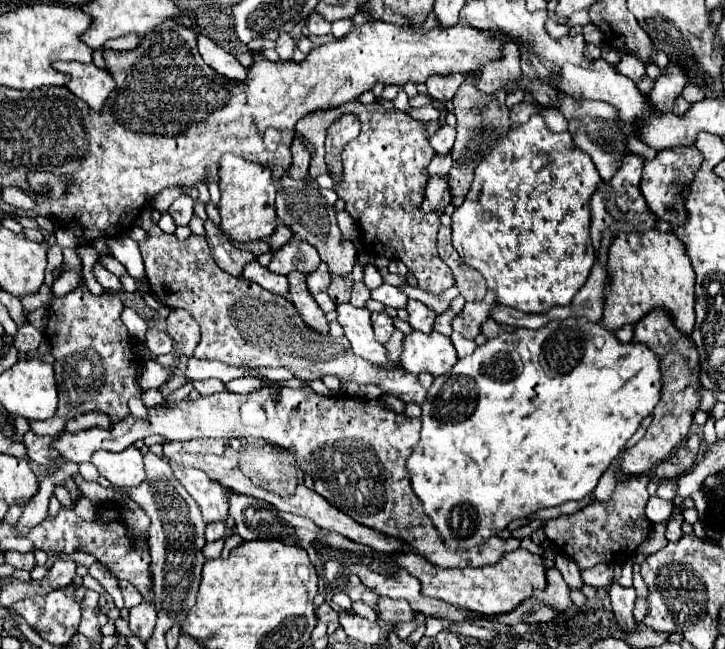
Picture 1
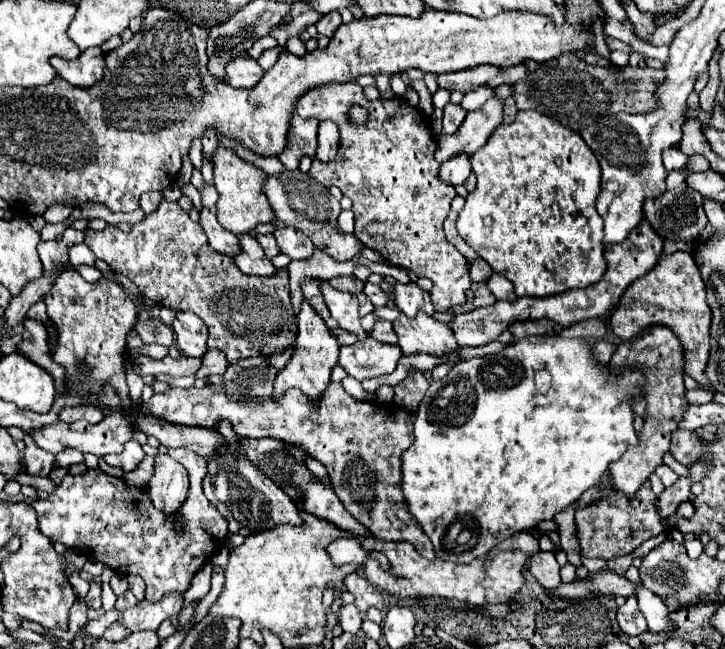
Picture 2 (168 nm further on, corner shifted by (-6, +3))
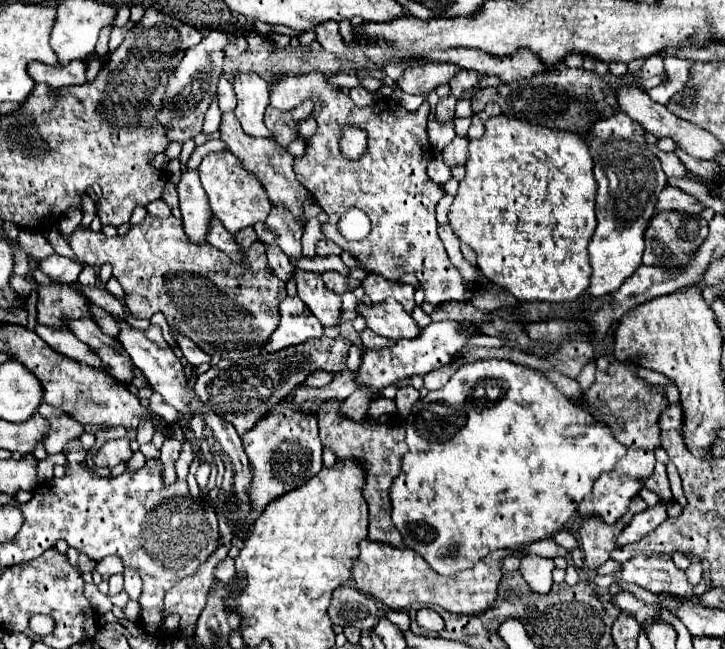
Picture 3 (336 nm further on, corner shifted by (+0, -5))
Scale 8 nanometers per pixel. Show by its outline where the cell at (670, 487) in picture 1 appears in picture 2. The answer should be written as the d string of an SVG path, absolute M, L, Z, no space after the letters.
M659 465L655 473L659 475L659 479L663 481L663 485L665 485L665 487L671 487L671 485L679 479L679 475L677 475L671 467L667 467L667 465Z

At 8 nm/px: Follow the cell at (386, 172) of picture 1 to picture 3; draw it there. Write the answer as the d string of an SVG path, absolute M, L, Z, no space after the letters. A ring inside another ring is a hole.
M315 71L307 75L287 75L269 85L269 101L279 111L289 111L297 103L301 103L301 99L313 99L313 103L317 105L317 111L313 113L317 121L317 133L307 141L305 155L295 159L293 169L297 171L297 179L301 181L301 185L305 185L305 189L315 197L321 209L325 209L325 213L329 215L327 223L321 227L323 235L335 241L341 249L349 251L357 259L359 267L367 273L377 273L385 279L399 279L399 275L403 273L415 273L424 289L425 301L431 305L439 305L447 301L469 301L473 287L463 277L459 277L459 271L449 261L447 251L437 235L435 205L445 195L445 191L441 185L433 183L427 175L427 163L431 161L431 151L433 151L427 139L427 117L431 113L431 105L423 101L423 105L417 111L407 111L395 99L389 97L389 99L379 99L369 107L355 107L349 95L345 95L337 87L331 87L325 81L325 75L315 73ZM345 123L357 123L359 127L365 127L365 131L369 133L367 153L359 161L353 161L353 163L349 163L347 159L341 159L341 151L337 149L337 139ZM347 207L359 207L369 215L373 227L367 239L347 241L337 233L337 221L345 213Z

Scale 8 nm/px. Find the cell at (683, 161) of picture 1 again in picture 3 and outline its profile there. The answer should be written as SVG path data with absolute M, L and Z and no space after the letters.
M663 211L661 215L653 217L647 231L645 231L645 253L643 253L643 263L645 265L655 265L655 267L665 267L665 269L677 269L681 265L687 265L695 251L701 247L709 233L709 225L703 217L691 217L691 215L681 215L673 211Z

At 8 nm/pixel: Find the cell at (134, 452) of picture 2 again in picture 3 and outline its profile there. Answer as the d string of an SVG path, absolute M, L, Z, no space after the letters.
M113 439L113 441L107 441L93 457L93 463L95 465L101 465L101 467L115 467L119 465L121 461L129 461L133 455L131 447L129 447L129 439Z

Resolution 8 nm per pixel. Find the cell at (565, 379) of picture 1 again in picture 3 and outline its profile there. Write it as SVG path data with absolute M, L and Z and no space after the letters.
M475 361L467 363L457 373L449 379L449 383L437 391L429 391L425 399L417 401L411 409L411 415L407 417L407 445L409 451L401 459L401 473L395 477L389 497L391 497L391 519L397 531L401 533L405 545L419 553L433 571L439 575L455 575L457 571L471 569L477 561L481 561L487 553L495 549L509 549L509 547L519 547L519 545L529 545L541 539L553 537L561 527L567 523L567 519L577 511L577 505L585 495L591 491L591 483L603 473L613 469L617 459L625 455L625 447L617 443L611 435L609 429L603 423L597 423L593 415L583 411L579 405L571 403L561 391L555 389L555 385L543 377L539 371L515 365L511 361Z

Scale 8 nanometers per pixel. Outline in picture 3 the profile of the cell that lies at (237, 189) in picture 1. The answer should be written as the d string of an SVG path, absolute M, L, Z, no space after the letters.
M219 151L219 153L205 155L197 171L201 175L201 185L207 193L213 215L217 219L221 219L221 223L225 225L225 229L231 235L235 235L237 231L241 231L269 215L271 203L269 203L267 191L263 189L259 179L255 175L251 175L231 151Z

